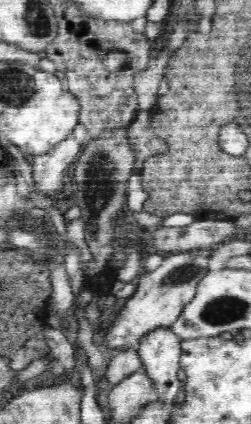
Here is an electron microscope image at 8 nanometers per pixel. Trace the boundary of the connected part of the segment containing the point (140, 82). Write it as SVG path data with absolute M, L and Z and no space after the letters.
M167 45L160 54L156 55L155 61L148 65L148 69L135 76L133 89L136 92L139 111L142 109L150 111L157 104L158 89L170 58L170 48Z

